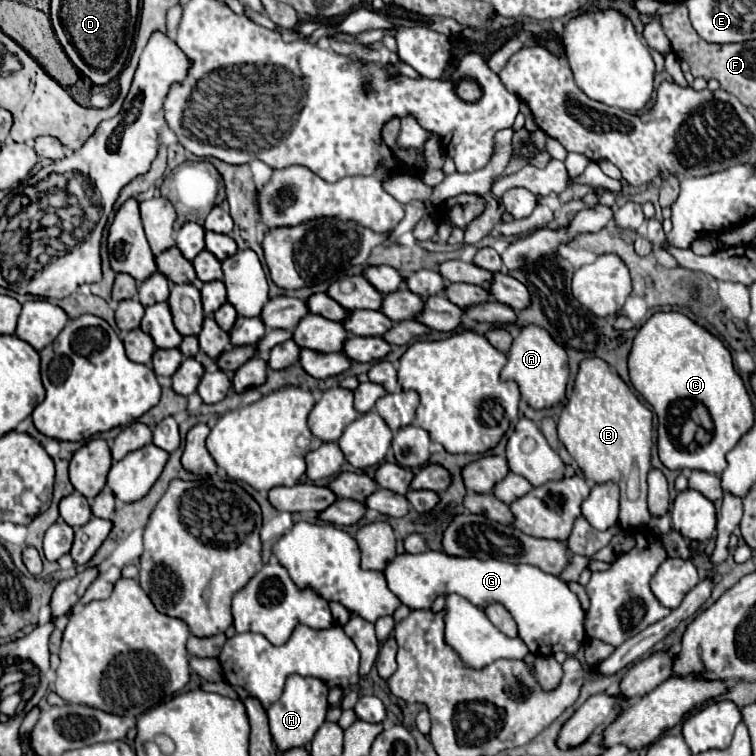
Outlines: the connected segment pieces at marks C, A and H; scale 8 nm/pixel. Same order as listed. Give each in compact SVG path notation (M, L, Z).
M671 310L655 312L637 332L629 352L629 376L635 390L653 406L657 414L657 452L669 470L707 470L721 474L727 468L727 452L753 426L755 412L741 376L733 368L731 352L725 344L689 316Z
M527 324L511 344L509 360L503 368L503 380L515 380L519 384L521 396L531 408L549 408L561 402L565 396L565 386L569 380L567 352L551 338L551 334L547 334L547 330L535 324Z
M291 674L287 678L281 698L267 708L271 736L281 752L295 746L305 746L315 736L319 726L325 722L325 716L329 710L327 694L329 694L329 686L319 678L299 676L299 674Z

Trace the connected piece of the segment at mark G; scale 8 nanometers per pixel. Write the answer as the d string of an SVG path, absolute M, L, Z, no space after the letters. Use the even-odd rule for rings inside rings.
M427 550L423 554L399 554L383 570L389 590L411 610L431 608L439 594L461 594L479 608L489 602L501 602L513 616L519 628L519 638L533 654L555 654L559 650L575 654L585 642L583 618L585 612L567 582L555 578L531 564L509 564L503 560L459 558L445 552Z

